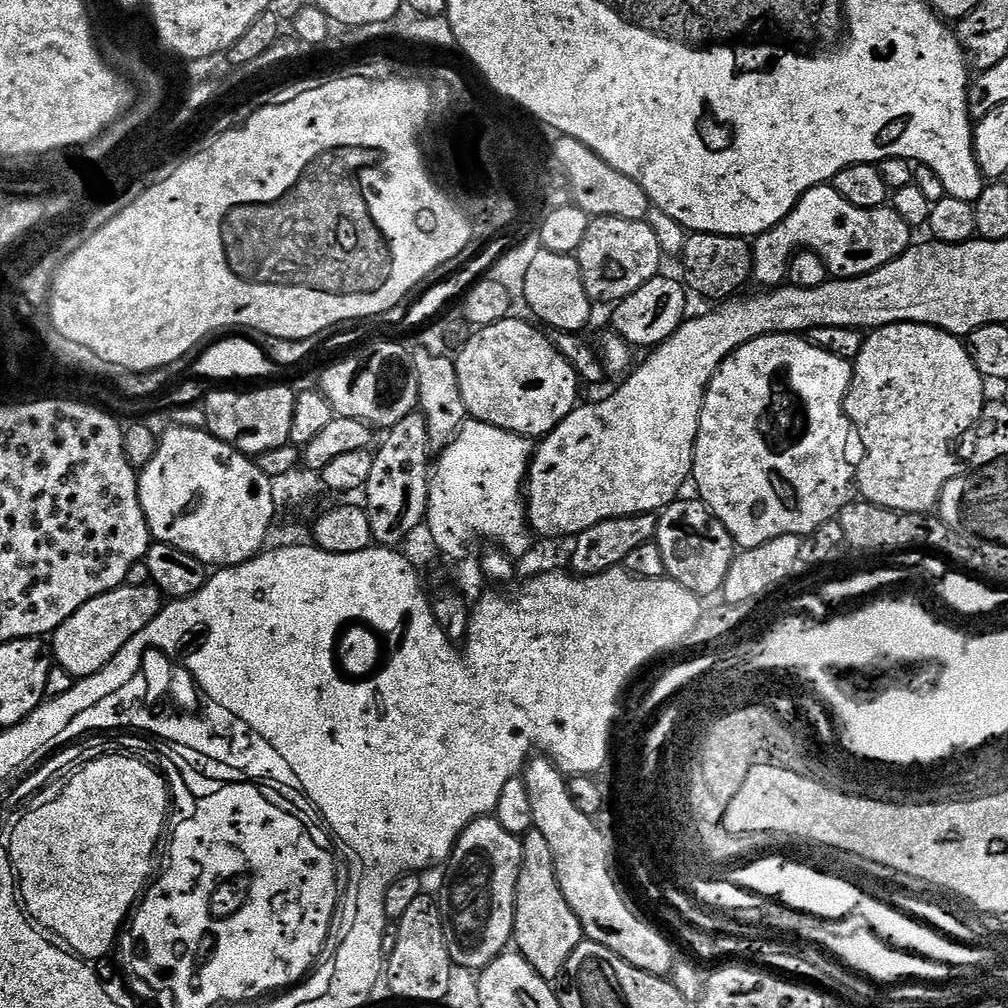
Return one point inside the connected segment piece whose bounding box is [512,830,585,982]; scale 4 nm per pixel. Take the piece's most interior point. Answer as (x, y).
(547, 931)

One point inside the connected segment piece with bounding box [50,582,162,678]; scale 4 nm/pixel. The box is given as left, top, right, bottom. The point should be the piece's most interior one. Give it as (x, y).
(88, 640)

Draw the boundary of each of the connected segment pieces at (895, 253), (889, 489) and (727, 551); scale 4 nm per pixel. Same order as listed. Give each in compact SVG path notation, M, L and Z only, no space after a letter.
M819 184L817 188L805 192L804 197L794 206L794 210L790 210L788 217L778 222L778 226L755 237L754 268L759 275L761 272L764 276L783 277L787 273L788 263L792 261L797 251L807 250L820 255L833 277L862 276L886 266L894 258L901 256L913 243L912 234L913 229L891 207L859 208L846 202L846 198L842 198L836 188L828 184Z
M887 324L867 333L862 350L852 364L852 384L848 388L848 396L844 400L844 412L848 415L849 425L860 435L860 444L864 447L864 457L858 460L858 471L854 480L858 485L859 495L869 504L877 504L895 512L926 512L931 513L939 505L942 490L953 476L957 475L956 456L952 453L952 443L956 439L967 437L972 425L980 419L986 403L984 397L986 381L980 371L974 366L968 345L961 337L953 336L951 332L943 332L940 328L932 328L928 324Z
M684 499L673 500L659 513L654 543L658 550L662 550L662 562L666 562L667 579L678 582L698 597L707 598L715 592L717 595L723 589L738 545L726 530L726 526L722 526L719 518L704 505L703 500Z

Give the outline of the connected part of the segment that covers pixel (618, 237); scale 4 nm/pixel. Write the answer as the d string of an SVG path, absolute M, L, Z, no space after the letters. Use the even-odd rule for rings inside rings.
M601 216L593 219L586 230L586 238L582 238L582 246L575 252L575 258L580 263L582 282L586 286L586 294L597 305L615 305L625 300L638 286L650 282L661 271L660 256L662 250L658 246L658 238L654 238L654 230L644 220L627 220L613 216Z

